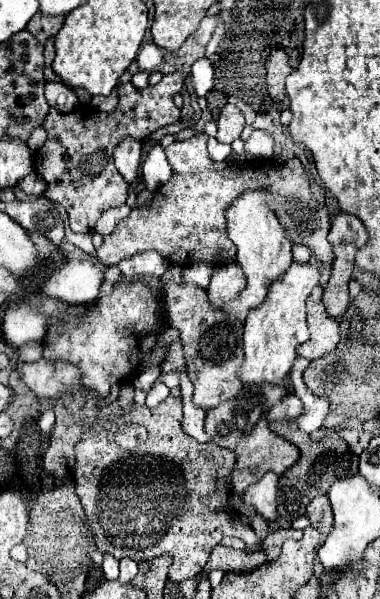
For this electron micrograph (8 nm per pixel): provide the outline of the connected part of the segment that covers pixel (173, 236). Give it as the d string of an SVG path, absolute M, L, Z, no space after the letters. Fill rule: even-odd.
M198 132L196 136L174 142L166 148L166 156L174 168L172 178L156 190L152 202L148 206L132 208L130 216L120 220L112 234L104 236L100 248L96 248L96 258L104 266L118 264L122 258L134 256L142 250L154 248L166 260L172 262L206 262L206 264L226 264L236 262L236 246L226 234L226 218L224 212L246 190L254 188L270 188L276 194L274 212L284 224L294 244L306 244L324 264L332 264L334 254L328 242L328 210L322 202L318 202L312 192L304 168L298 158L292 158L286 164L278 164L276 160L252 160L246 166L236 166L230 162L214 162L206 150L208 136Z

